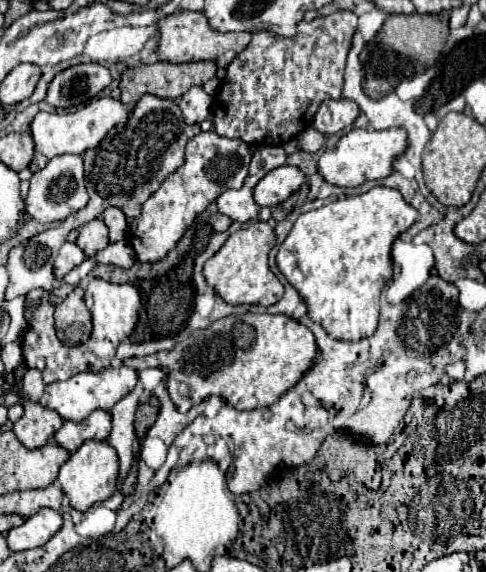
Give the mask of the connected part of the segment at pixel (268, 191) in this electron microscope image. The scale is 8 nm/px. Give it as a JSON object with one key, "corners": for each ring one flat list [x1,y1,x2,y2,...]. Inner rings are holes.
{"corners":[[280,166,258,182,254,188,254,200,258,206,276,206,290,198,304,182,306,176,298,166]]}

